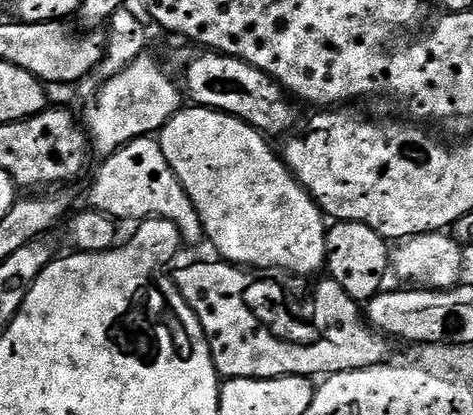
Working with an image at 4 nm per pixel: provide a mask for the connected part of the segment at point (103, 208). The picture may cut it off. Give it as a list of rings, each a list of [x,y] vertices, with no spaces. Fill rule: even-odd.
[[[142,136],[105,157],[101,163],[94,176],[94,185],[90,188],[89,207],[93,211],[113,216],[118,222],[141,222],[150,217],[162,217],[176,224],[183,245],[203,243],[206,240],[200,214],[196,214],[192,198],[188,198],[184,186],[180,186],[180,178],[176,178],[172,166],[168,166],[168,158],[164,158],[164,150],[157,139]]]

